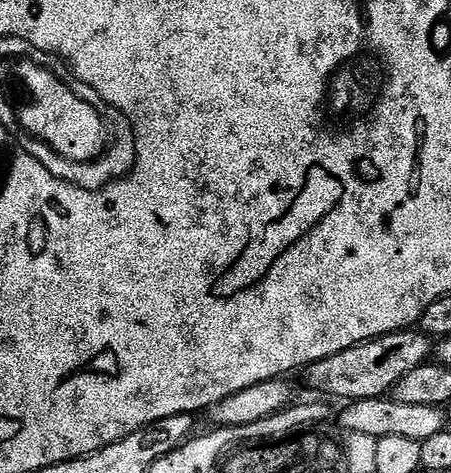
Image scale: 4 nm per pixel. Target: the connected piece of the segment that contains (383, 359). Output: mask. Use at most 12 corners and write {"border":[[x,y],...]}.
{"border":[[387,333],[307,366],[325,398],[391,394],[434,341]]}

